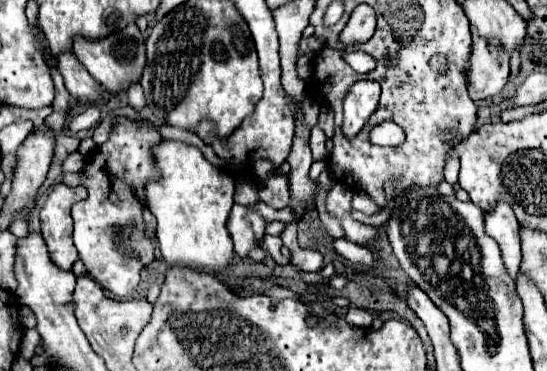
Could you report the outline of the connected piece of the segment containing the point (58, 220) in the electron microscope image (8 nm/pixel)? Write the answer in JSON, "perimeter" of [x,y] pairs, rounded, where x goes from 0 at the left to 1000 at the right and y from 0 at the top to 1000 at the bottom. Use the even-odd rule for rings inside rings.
{"perimeter":[[[104,493],[93,520],[86,526],[86,542],[82,553],[75,558],[75,628],[82,639],[82,655],[86,655],[86,671],[90,671],[90,693],[93,704],[112,720],[112,725],[130,725],[133,709],[141,704],[141,671],[133,660],[133,596],[130,596],[130,553],[148,542],[148,536],[159,536],[159,509],[152,499],[143,504],[119,504],[112,493]]]}

